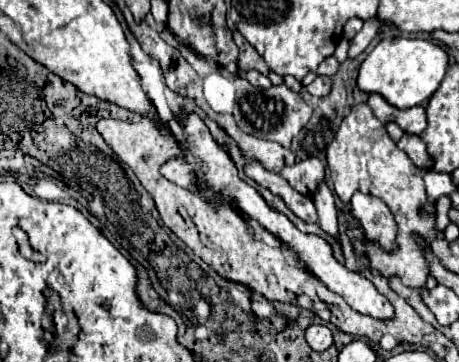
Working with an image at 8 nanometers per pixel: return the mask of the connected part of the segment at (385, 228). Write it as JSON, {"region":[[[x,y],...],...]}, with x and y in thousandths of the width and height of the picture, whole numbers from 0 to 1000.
{"region":[[[776,528],[767,544],[767,594],[793,627],[802,660],[828,671],[828,682],[841,693],[863,682],[863,616],[837,555]]]}

